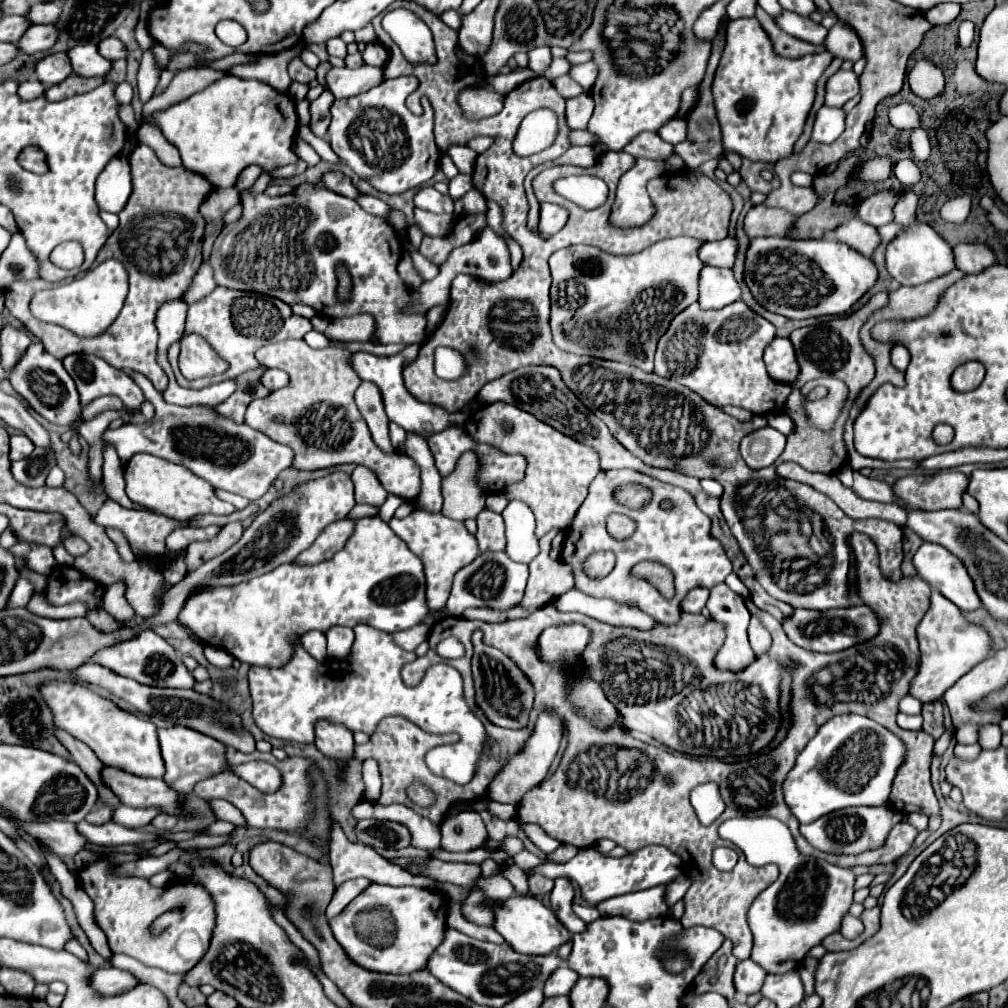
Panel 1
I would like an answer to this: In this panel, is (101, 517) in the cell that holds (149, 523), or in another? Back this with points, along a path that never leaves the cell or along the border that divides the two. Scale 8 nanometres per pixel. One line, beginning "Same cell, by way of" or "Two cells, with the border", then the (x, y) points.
Same cell, by way of (125, 514)

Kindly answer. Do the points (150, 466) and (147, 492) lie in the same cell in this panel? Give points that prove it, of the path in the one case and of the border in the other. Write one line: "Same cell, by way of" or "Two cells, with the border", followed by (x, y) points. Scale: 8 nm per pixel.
Same cell, by way of (149, 479)

